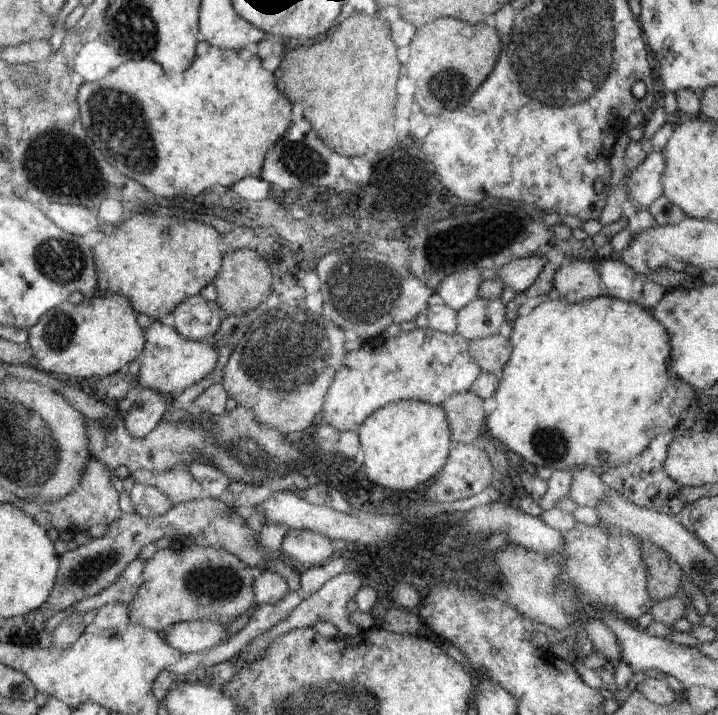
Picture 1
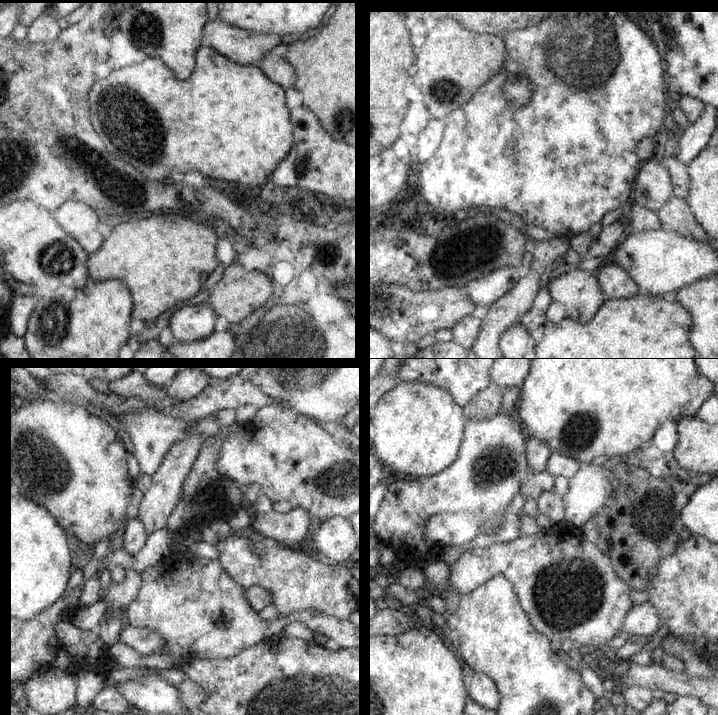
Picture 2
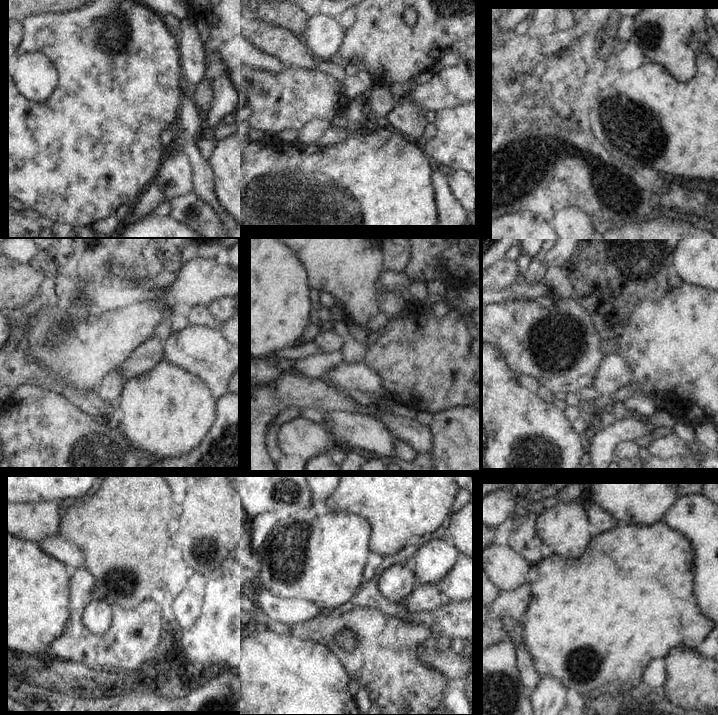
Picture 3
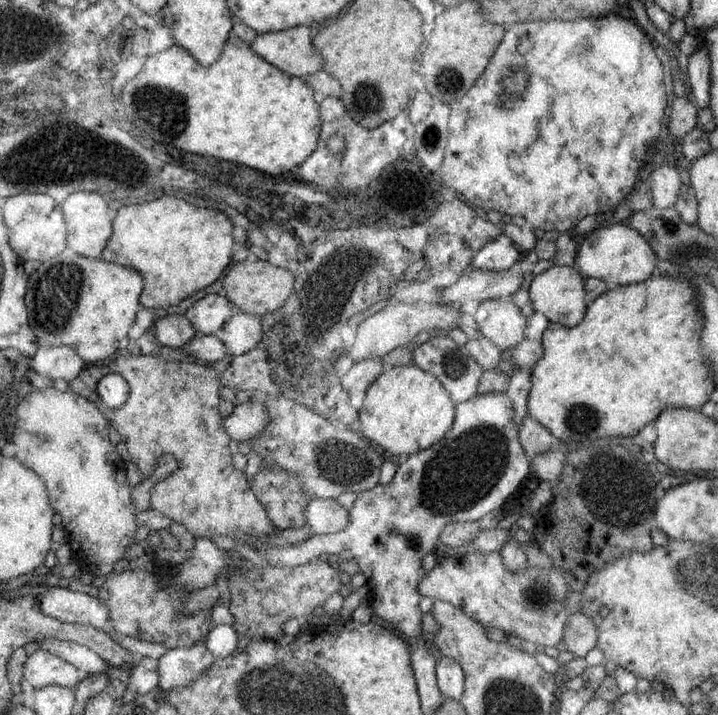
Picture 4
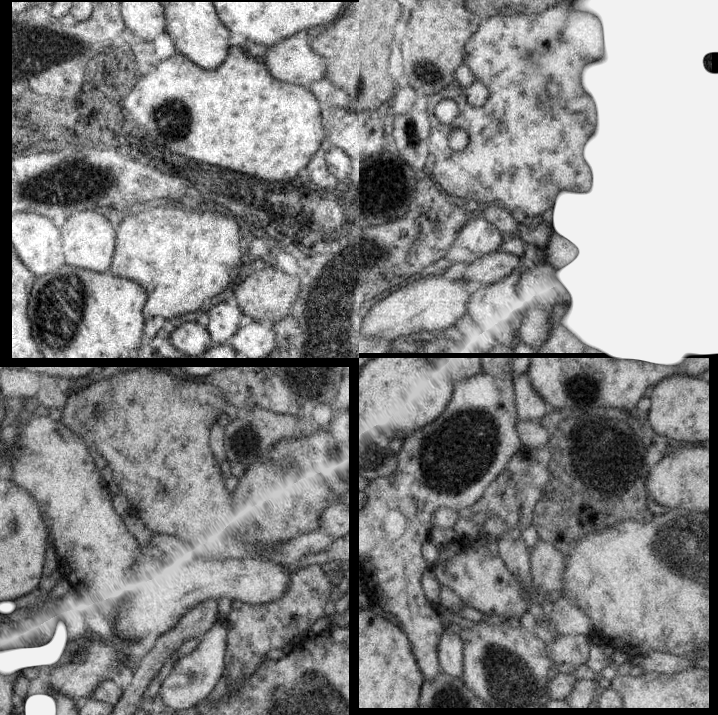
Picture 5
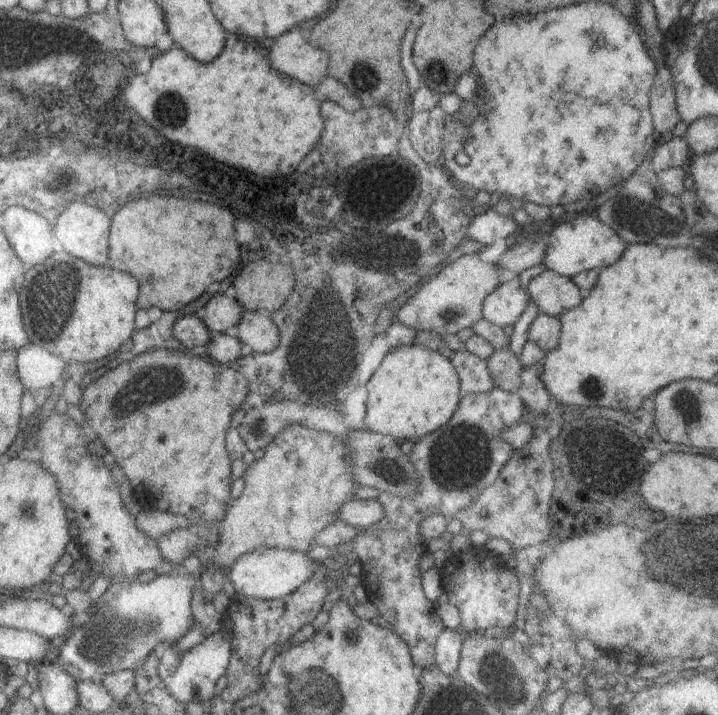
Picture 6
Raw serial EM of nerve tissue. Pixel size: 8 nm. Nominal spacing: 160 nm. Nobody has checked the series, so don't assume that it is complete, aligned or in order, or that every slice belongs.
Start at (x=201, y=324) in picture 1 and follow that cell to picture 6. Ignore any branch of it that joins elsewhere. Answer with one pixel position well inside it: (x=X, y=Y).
(x=221, y=313)

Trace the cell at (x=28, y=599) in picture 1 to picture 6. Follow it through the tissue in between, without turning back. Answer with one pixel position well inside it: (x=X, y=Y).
(x=16, y=528)

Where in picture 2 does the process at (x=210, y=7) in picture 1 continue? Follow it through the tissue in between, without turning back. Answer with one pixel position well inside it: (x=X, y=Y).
(x=238, y=45)

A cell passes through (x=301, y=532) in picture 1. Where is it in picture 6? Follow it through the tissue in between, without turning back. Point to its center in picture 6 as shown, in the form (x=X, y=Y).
(x=362, y=513)

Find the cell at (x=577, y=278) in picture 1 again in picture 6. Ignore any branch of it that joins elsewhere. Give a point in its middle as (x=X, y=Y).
(x=554, y=293)

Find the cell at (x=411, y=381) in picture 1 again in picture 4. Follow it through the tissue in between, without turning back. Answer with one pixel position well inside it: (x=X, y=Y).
(x=461, y=375)

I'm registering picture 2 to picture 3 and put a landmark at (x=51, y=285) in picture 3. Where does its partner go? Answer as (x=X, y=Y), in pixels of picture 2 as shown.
(x=287, y=297)

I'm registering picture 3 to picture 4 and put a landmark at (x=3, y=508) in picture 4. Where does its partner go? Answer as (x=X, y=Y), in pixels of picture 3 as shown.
(x=259, y=276)

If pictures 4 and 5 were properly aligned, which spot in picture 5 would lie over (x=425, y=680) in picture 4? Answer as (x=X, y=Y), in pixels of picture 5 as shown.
(x=433, y=666)

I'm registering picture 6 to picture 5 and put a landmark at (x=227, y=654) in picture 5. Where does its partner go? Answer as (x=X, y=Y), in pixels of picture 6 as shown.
(x=233, y=648)

